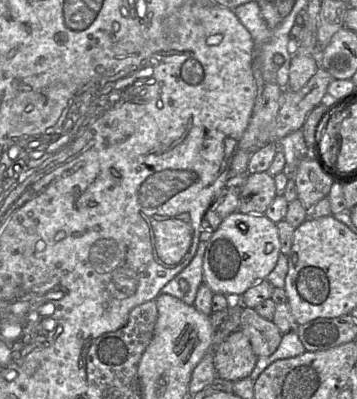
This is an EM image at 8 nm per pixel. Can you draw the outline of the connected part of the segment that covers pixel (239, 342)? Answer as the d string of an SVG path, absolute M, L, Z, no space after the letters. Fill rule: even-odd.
M237 329L215 347L213 363L217 378L231 382L248 378L257 358L249 338L241 329Z

